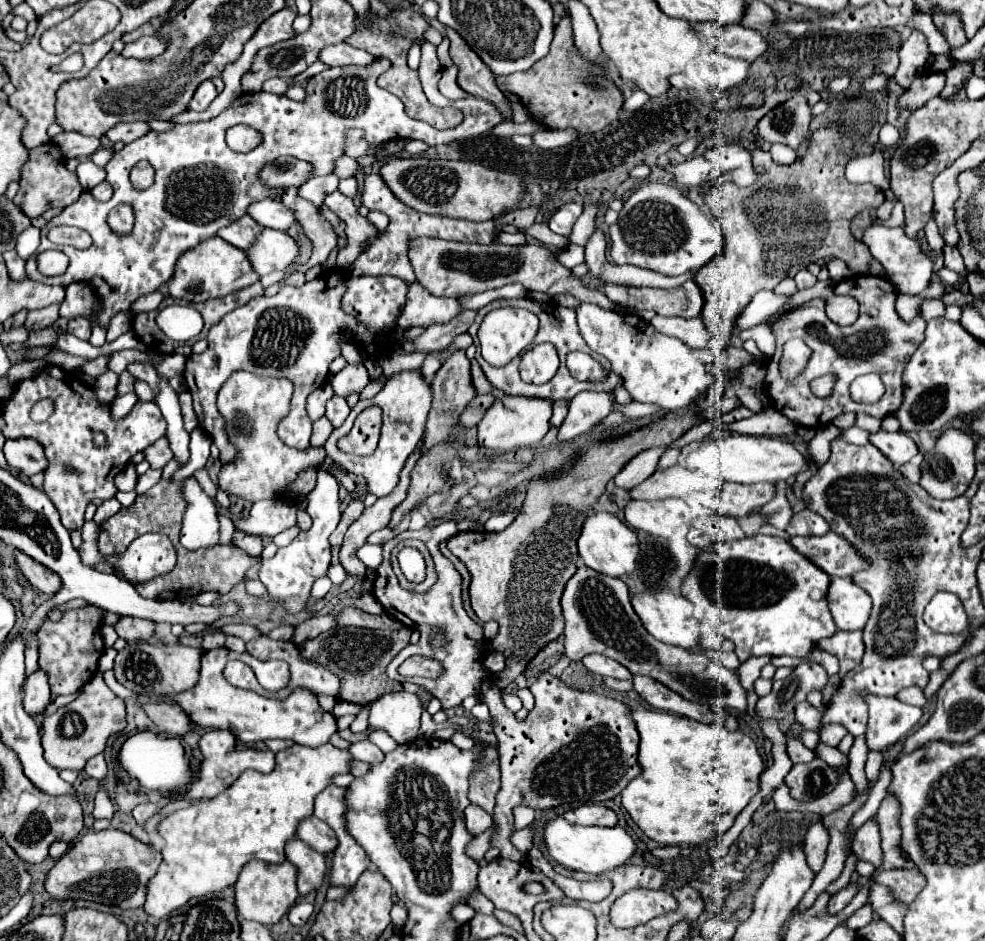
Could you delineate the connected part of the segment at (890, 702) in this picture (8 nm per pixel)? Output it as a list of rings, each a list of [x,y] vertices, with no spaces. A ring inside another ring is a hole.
[[[868,697],[868,729],[866,743],[874,751],[882,751],[908,735],[920,721],[922,709],[910,707],[896,697]]]

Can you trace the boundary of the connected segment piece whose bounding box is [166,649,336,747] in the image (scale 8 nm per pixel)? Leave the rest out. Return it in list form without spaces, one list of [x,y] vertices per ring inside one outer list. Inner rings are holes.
[[[230,649],[204,651],[202,661],[200,661],[198,683],[192,689],[188,689],[184,693],[168,695],[166,699],[180,705],[182,711],[190,717],[190,721],[194,725],[198,725],[202,729],[230,731],[242,743],[258,743],[258,741],[268,741],[268,739],[290,739],[300,745],[318,747],[318,745],[326,743],[332,733],[336,733],[336,719],[318,705],[316,695],[310,693],[308,689],[296,687],[284,701],[280,701],[280,699],[262,697],[254,691],[238,689],[238,687],[230,685],[224,679],[222,671],[230,659],[238,659],[238,657],[240,657],[240,653],[232,653]],[[214,653],[218,653],[218,661],[214,661]]]

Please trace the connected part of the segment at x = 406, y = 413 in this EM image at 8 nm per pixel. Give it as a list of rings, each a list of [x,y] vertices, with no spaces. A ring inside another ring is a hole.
[[[410,369],[410,371],[400,371],[400,373],[394,373],[392,377],[388,377],[384,389],[372,397],[372,399],[360,399],[356,403],[356,407],[350,411],[348,419],[344,421],[342,427],[334,429],[332,435],[328,437],[328,441],[324,443],[324,449],[326,449],[326,455],[330,459],[334,459],[336,463],[340,463],[348,473],[356,473],[356,475],[362,475],[364,477],[364,491],[366,495],[374,495],[374,497],[386,497],[394,485],[398,483],[398,475],[402,471],[402,465],[406,463],[408,455],[416,449],[418,441],[422,439],[424,435],[424,429],[426,429],[426,417],[428,417],[428,411],[430,411],[430,399],[432,399],[432,389],[428,385],[428,381],[424,379],[424,375],[418,371],[418,369]],[[368,405],[378,405],[382,409],[382,435],[380,435],[380,441],[378,441],[378,447],[372,455],[368,457],[358,457],[358,455],[344,455],[338,447],[336,447],[336,441],[338,437],[346,435],[350,429],[352,429],[352,423],[356,419],[356,415],[360,411],[364,411]]]

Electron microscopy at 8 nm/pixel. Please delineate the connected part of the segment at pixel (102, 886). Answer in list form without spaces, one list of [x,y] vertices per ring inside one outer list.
[[[88,831],[50,869],[46,877],[46,893],[58,901],[84,899],[104,905],[116,905],[120,909],[140,909],[144,905],[146,885],[156,873],[158,865],[160,851],[124,831]]]

